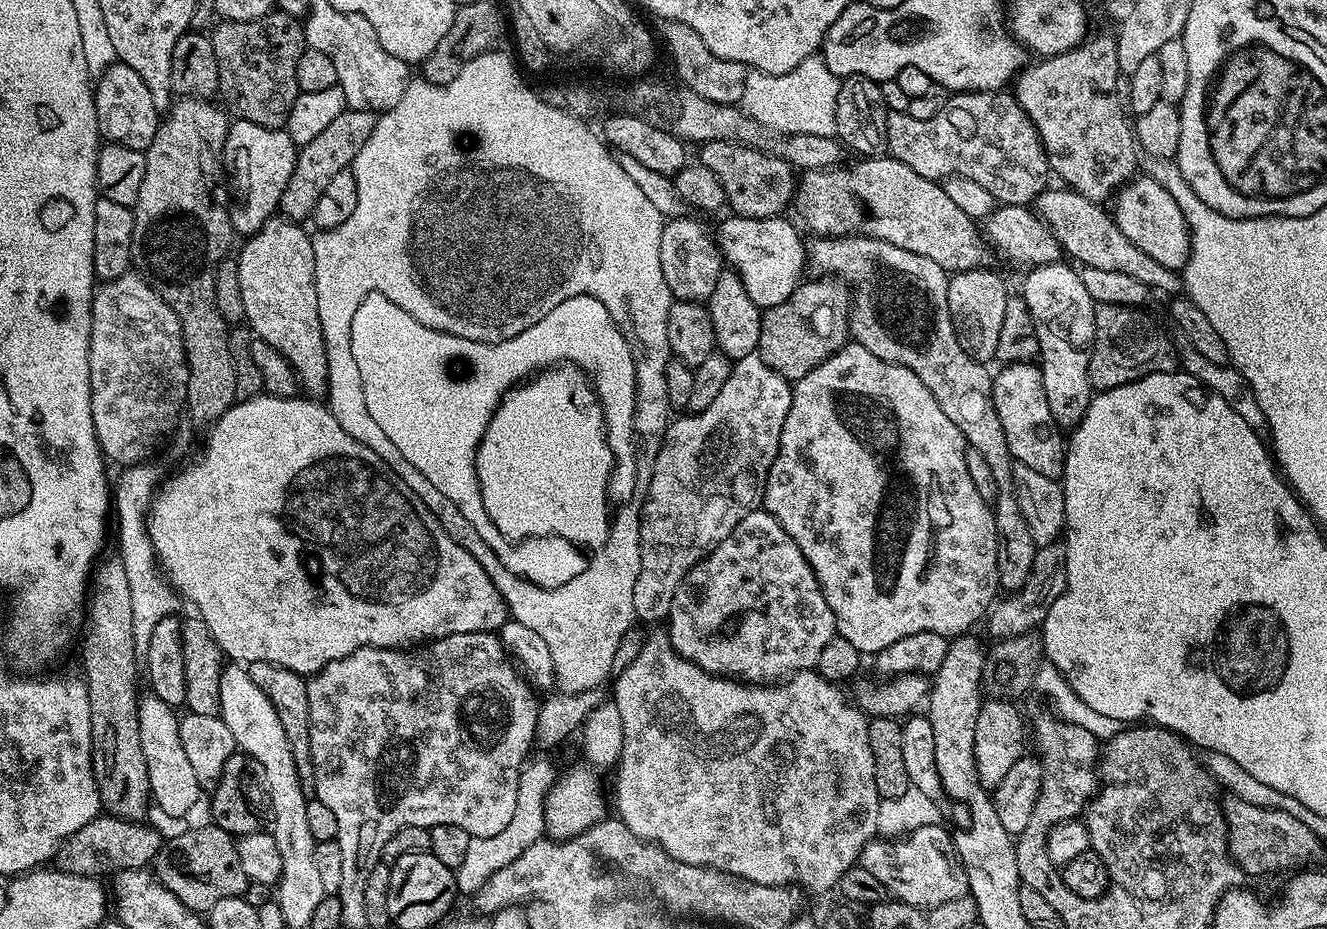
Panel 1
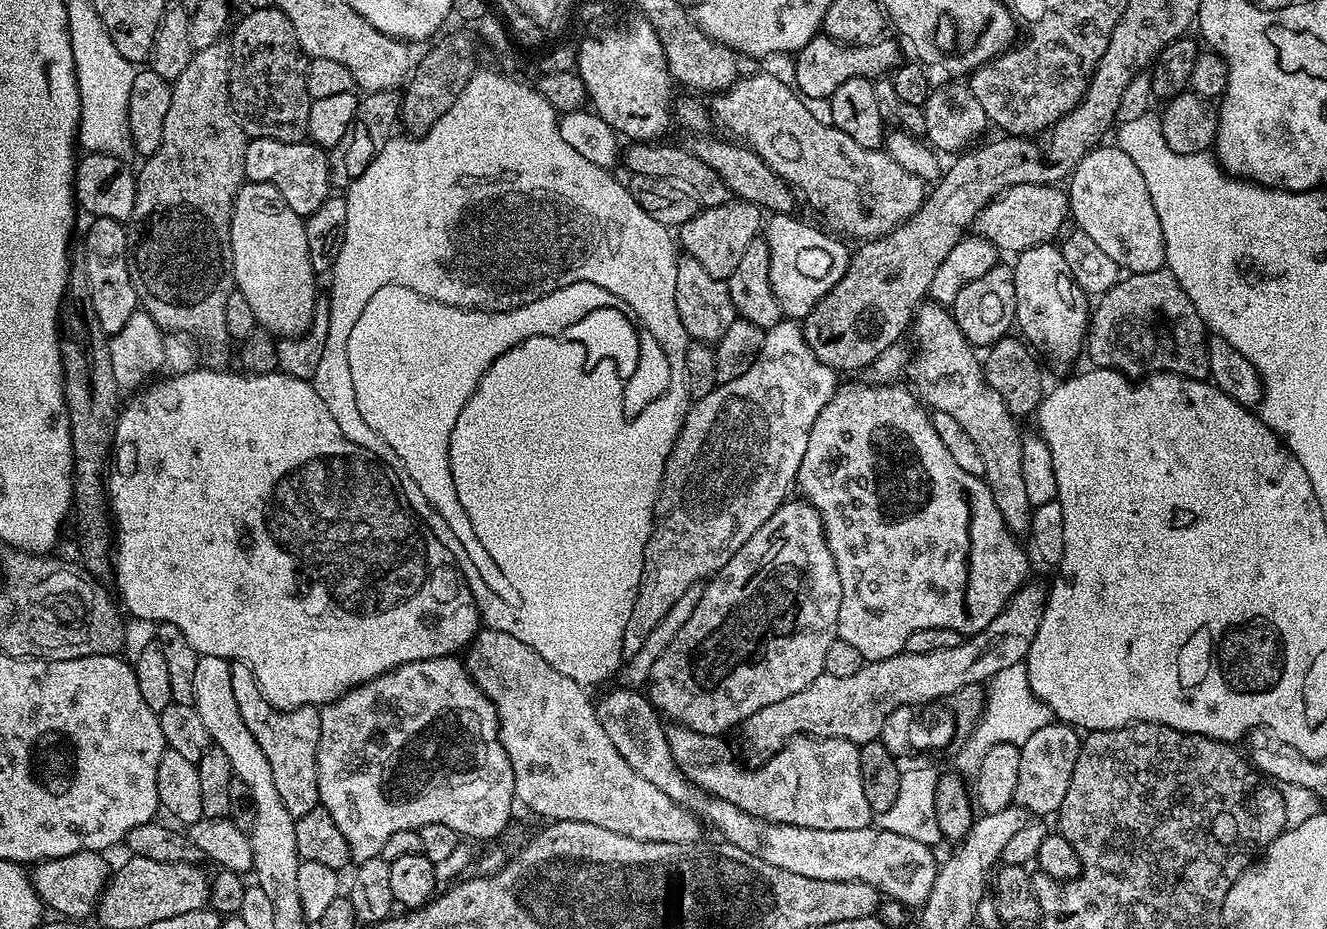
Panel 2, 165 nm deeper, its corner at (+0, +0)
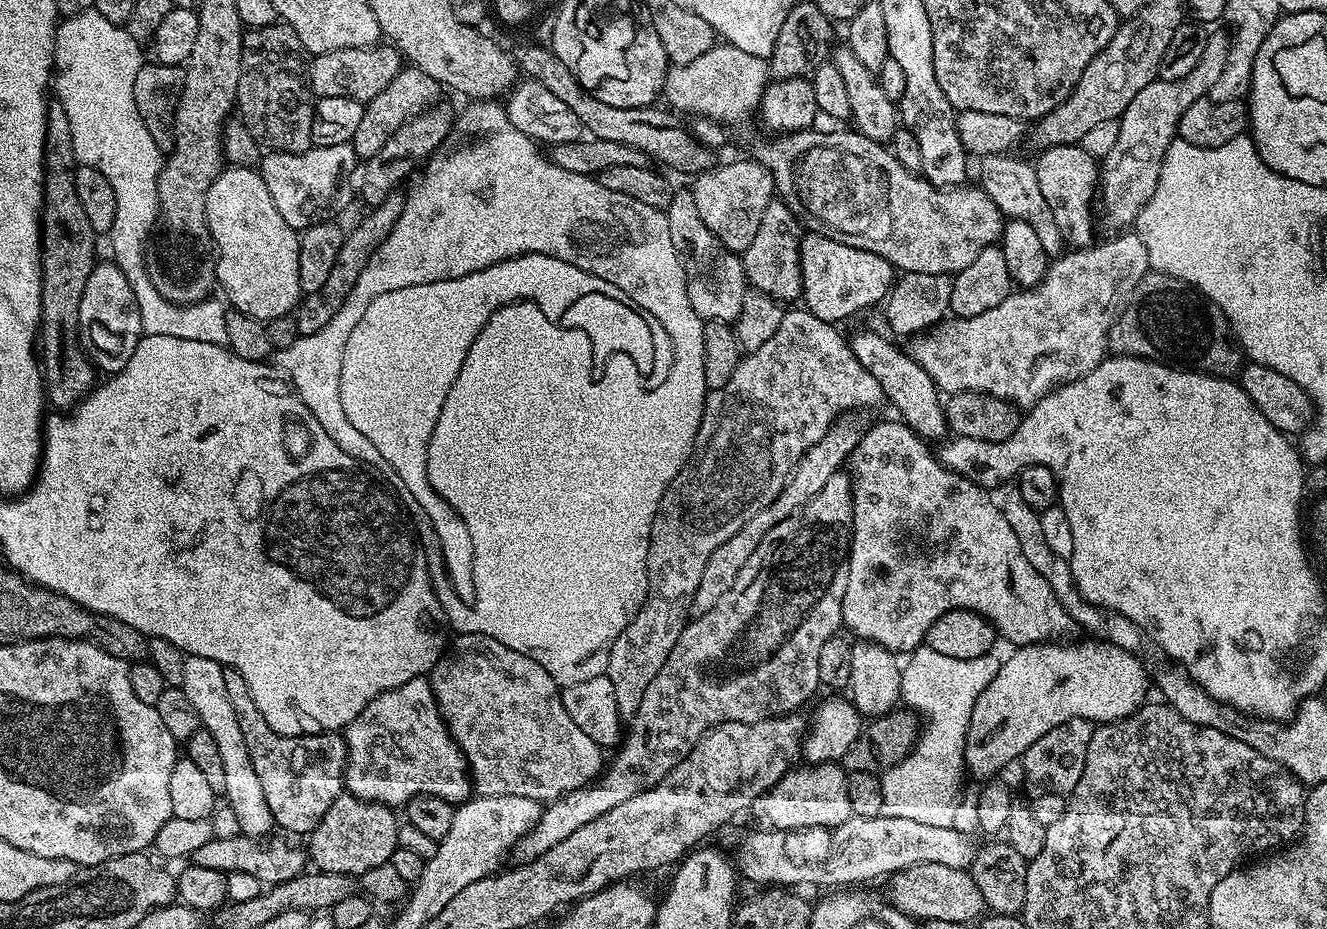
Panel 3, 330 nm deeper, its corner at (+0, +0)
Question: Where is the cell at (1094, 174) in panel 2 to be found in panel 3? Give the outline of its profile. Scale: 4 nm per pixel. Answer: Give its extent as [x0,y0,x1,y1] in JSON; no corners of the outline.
[1034,144,1100,250]

